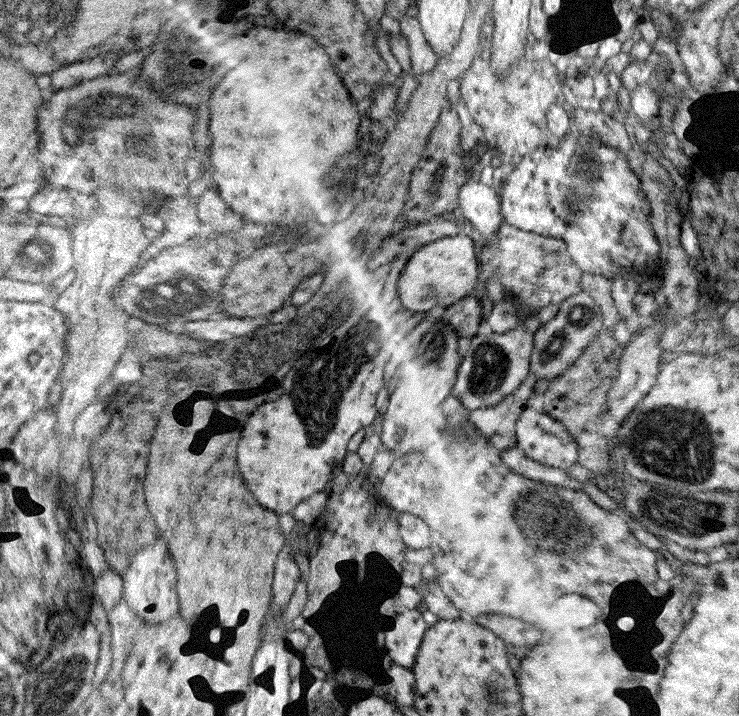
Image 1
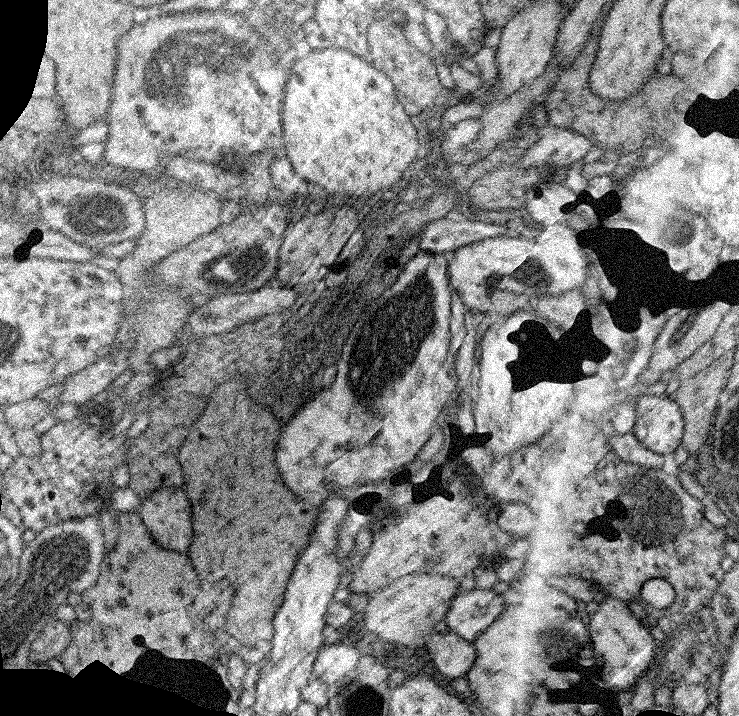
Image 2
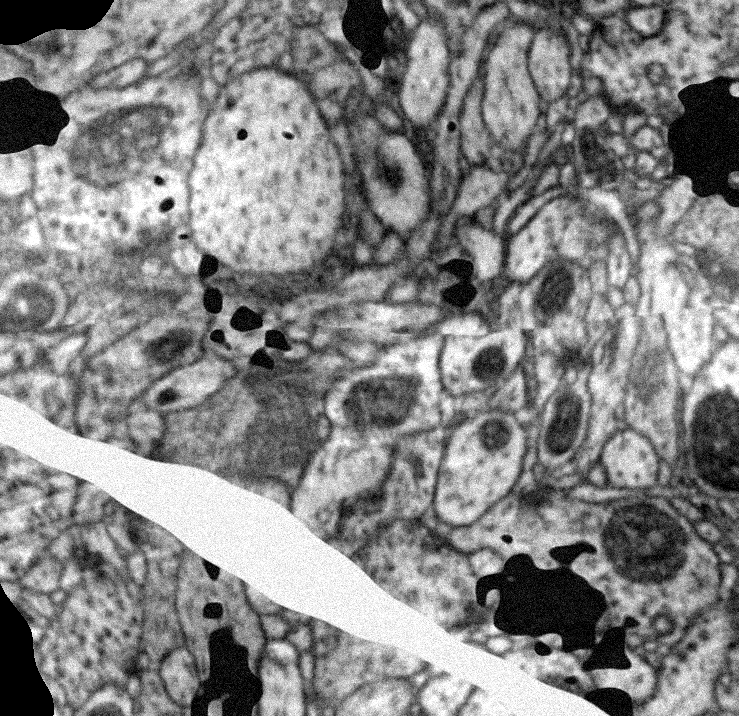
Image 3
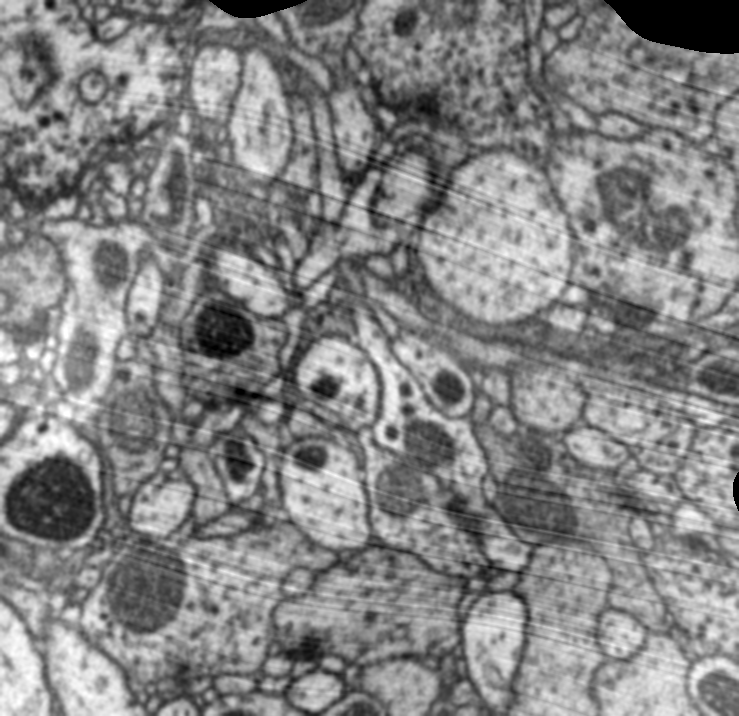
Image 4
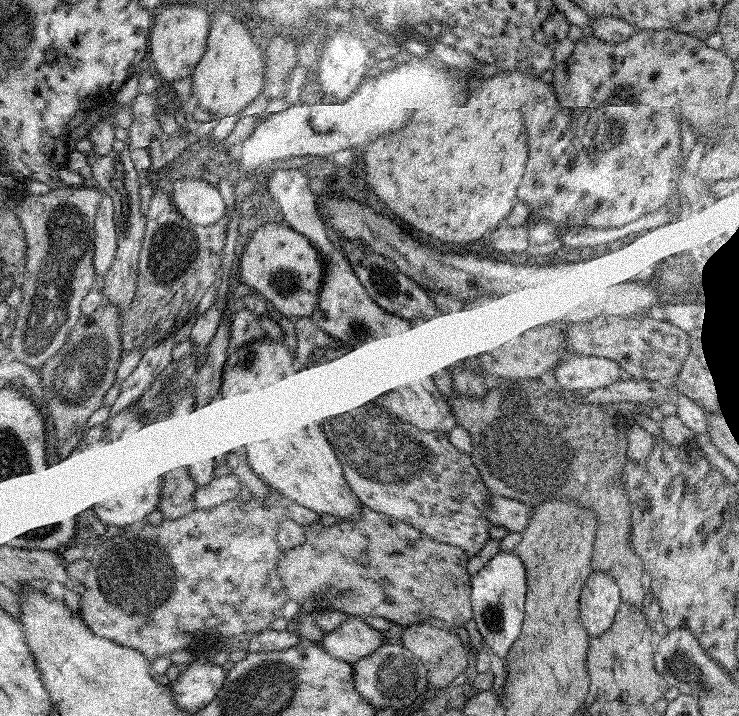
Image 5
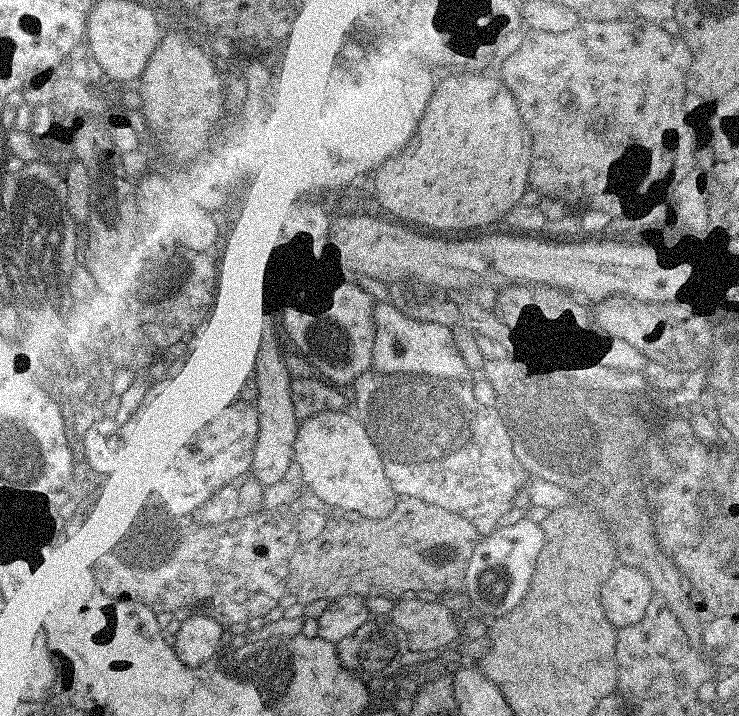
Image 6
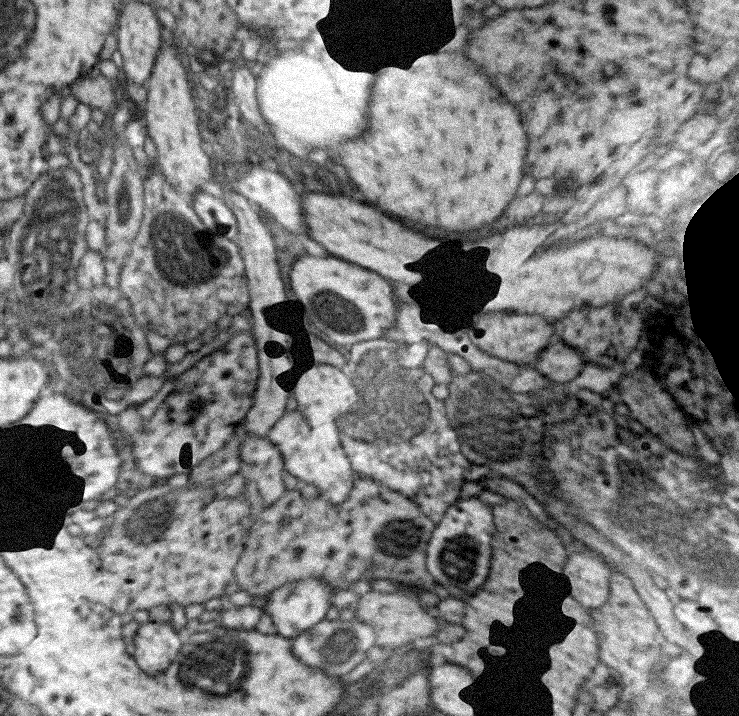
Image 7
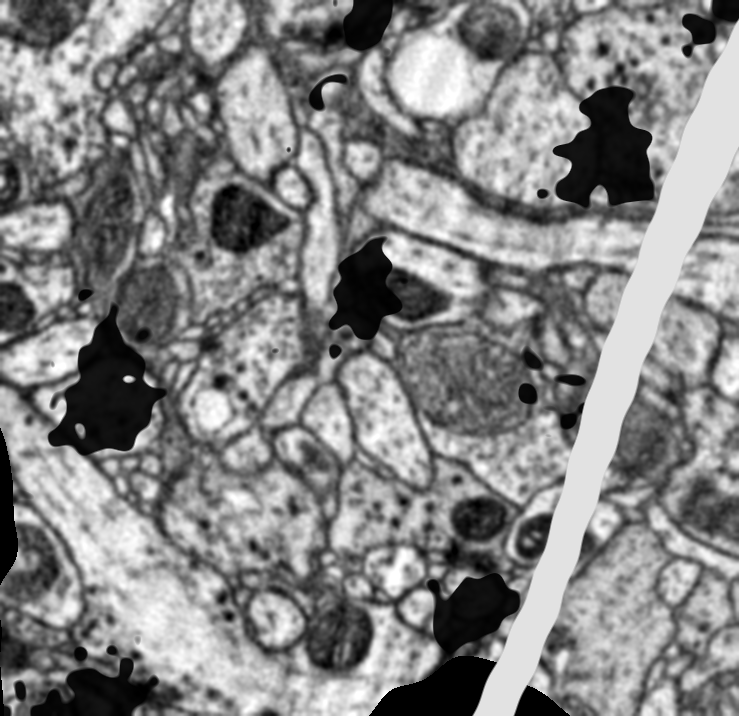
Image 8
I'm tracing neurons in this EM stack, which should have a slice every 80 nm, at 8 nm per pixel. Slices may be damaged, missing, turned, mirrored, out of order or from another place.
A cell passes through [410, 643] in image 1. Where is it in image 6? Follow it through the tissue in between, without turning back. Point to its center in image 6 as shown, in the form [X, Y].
[342, 617]

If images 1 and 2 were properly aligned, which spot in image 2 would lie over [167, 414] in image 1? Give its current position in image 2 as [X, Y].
[220, 388]

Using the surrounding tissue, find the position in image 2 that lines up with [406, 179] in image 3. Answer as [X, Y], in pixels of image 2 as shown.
[469, 144]

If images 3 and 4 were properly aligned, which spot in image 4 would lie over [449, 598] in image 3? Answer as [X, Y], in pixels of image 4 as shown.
[335, 621]

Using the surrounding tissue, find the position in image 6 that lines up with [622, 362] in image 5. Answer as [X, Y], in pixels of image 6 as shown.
[639, 348]

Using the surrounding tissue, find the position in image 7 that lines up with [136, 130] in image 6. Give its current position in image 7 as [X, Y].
[145, 126]

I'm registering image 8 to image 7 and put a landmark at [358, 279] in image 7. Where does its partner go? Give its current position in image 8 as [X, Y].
[428, 254]

